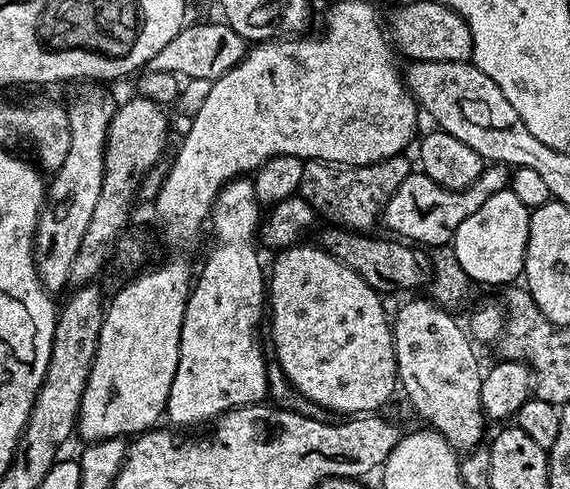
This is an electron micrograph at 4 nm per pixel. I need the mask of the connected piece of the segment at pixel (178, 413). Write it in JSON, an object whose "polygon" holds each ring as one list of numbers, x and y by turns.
{"polygon":[[230,179,212,203,210,231,216,234,216,248,208,255,204,268,198,271,188,292,186,313,182,317,182,337,178,353,178,369,174,373,174,385,170,385,167,422,180,429,192,429,195,423,207,419,219,420,220,416,236,407,247,407,261,402,268,391,268,363,256,336,260,314,266,311,266,267,260,264,256,252,258,228,262,223,262,204,258,201,252,179]]}

